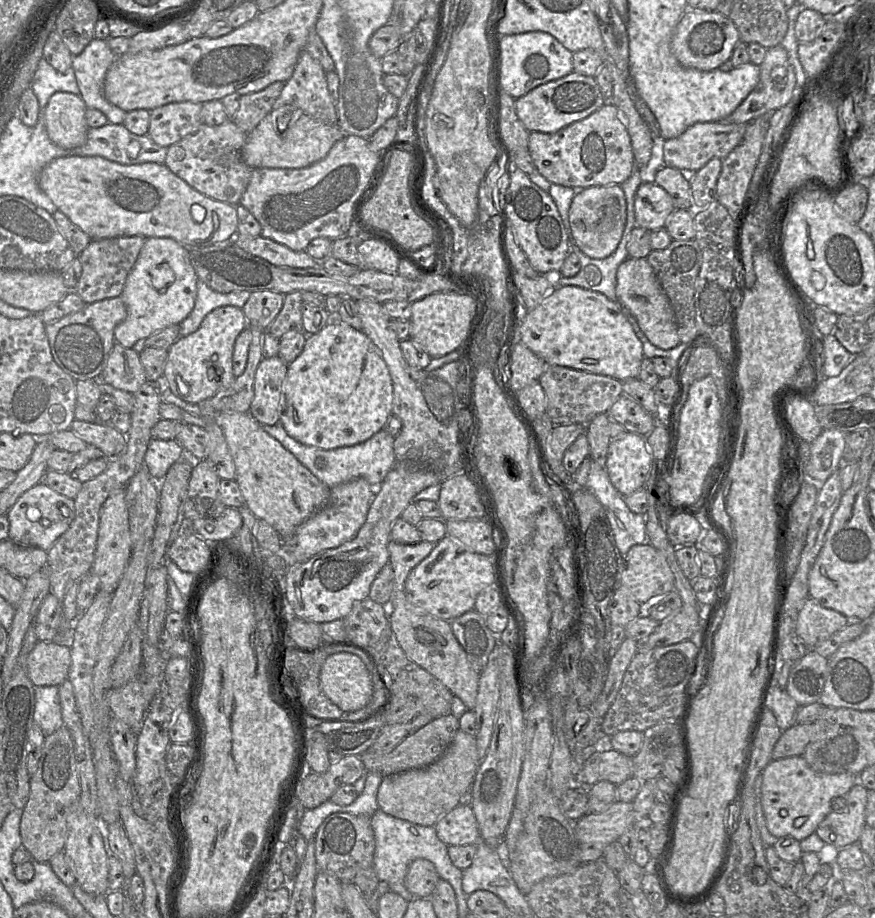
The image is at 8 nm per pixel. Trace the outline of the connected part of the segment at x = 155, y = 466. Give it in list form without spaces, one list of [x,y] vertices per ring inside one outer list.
[[[151,439],[144,456],[144,466],[155,481],[161,481],[170,467],[185,456],[185,450],[176,440]]]

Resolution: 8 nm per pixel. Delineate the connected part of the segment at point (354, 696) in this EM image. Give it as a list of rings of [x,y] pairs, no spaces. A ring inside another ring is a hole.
[[[337,652],[325,659],[320,686],[325,696],[344,712],[364,708],[373,694],[370,672],[357,655],[348,652]]]

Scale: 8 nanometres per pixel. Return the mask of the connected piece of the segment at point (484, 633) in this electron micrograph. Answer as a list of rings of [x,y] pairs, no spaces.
[[[474,609],[447,621],[450,622],[452,632],[464,649],[471,667],[480,675],[499,640],[498,635],[487,627],[485,616]]]

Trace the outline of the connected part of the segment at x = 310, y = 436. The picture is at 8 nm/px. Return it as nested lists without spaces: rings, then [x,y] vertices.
[[[330,321],[322,330],[307,336],[303,351],[290,364],[282,386],[282,410],[280,424],[289,436],[302,444],[315,446],[321,449],[330,450],[340,447],[354,446],[370,439],[380,431],[392,415],[393,385],[388,367],[375,344],[363,331],[358,331],[341,321]]]

